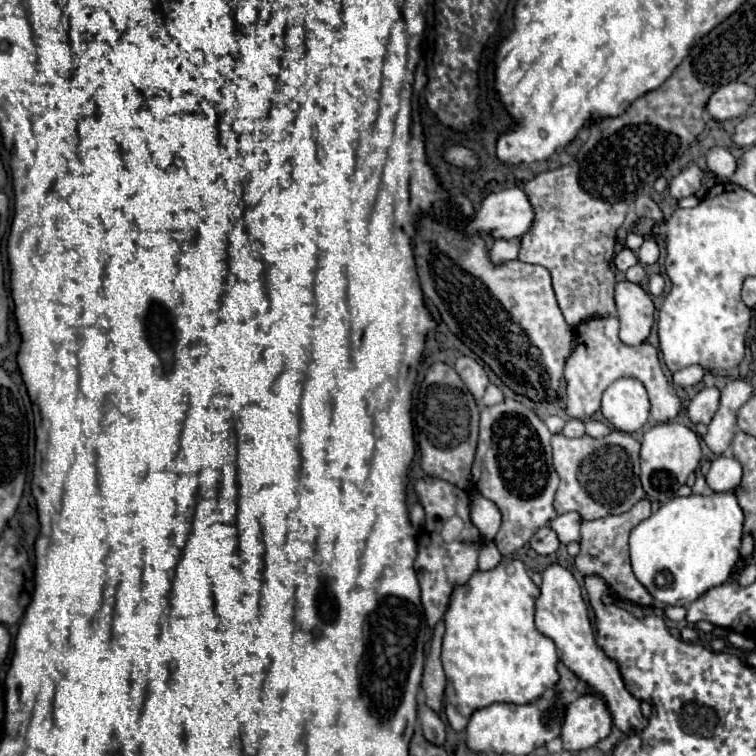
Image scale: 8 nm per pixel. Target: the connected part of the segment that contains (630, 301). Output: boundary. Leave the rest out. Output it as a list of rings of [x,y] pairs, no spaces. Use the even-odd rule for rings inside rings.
[[[634,282],[616,284],[616,306],[620,320],[620,340],[628,346],[638,346],[646,342],[654,324],[654,304],[650,294]]]

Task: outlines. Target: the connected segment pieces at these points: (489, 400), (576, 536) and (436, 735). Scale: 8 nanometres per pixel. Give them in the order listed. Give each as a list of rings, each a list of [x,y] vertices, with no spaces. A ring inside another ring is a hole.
[[[490,384],[488,388],[486,388],[486,394],[484,394],[484,406],[494,406],[494,404],[498,404],[498,402],[502,402],[504,400],[504,396],[502,396],[502,390],[498,388],[498,386],[494,386],[494,384]]]
[[[568,512],[554,518],[550,522],[550,528],[554,528],[562,544],[570,544],[570,542],[580,542],[580,524],[582,516],[578,512]]]
[[[422,702],[422,704],[418,704],[418,718],[420,718],[420,726],[422,726],[426,740],[442,746],[442,742],[444,742],[444,722],[440,720],[440,716]]]

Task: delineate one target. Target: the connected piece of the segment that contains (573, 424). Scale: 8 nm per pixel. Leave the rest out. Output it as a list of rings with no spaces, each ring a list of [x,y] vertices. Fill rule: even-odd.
[[[568,420],[562,432],[564,432],[568,438],[580,438],[580,436],[586,434],[586,432],[584,432],[584,422],[582,422],[582,420]]]

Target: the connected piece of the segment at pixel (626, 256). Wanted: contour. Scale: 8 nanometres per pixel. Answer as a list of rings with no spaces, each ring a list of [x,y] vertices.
[[[622,248],[622,250],[620,250],[616,256],[614,256],[614,264],[616,264],[616,268],[618,268],[618,270],[626,272],[630,266],[638,264],[638,258],[636,258],[636,254],[634,254],[632,250]]]

